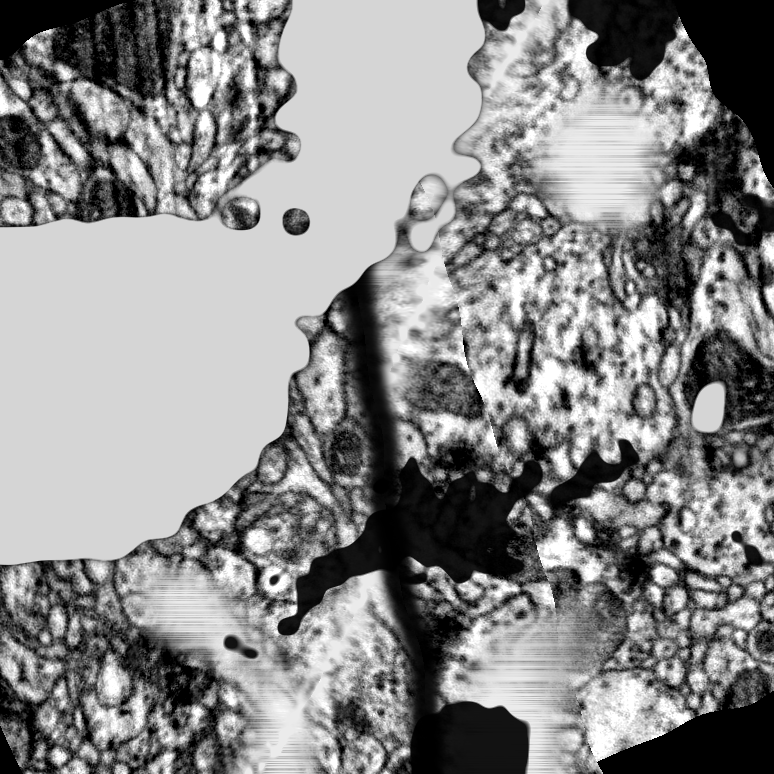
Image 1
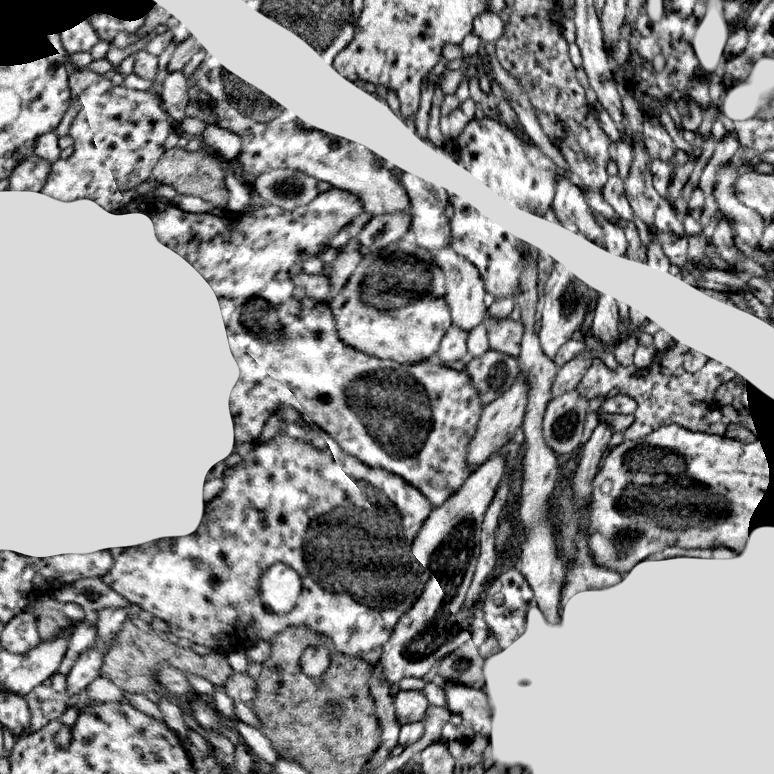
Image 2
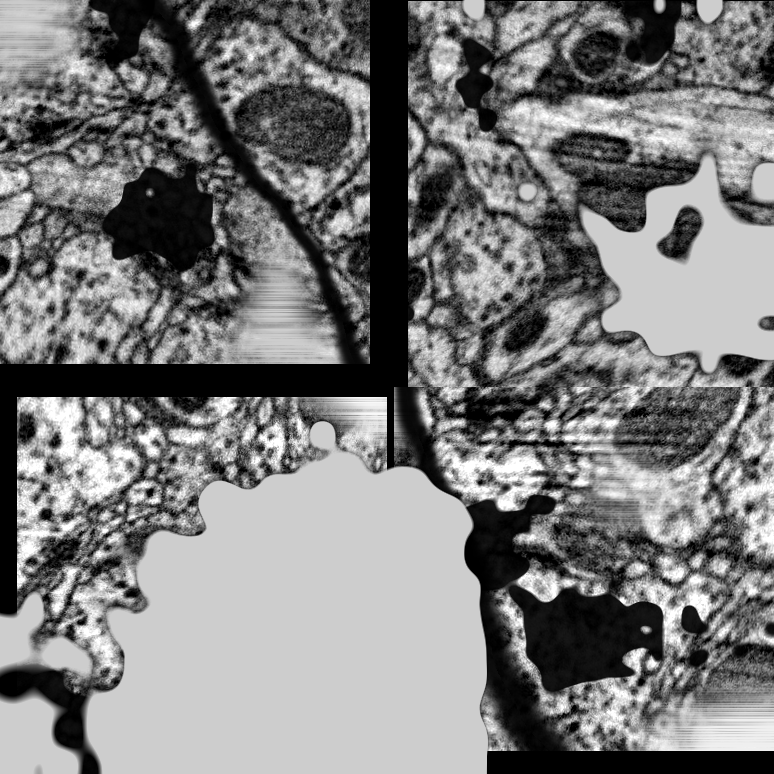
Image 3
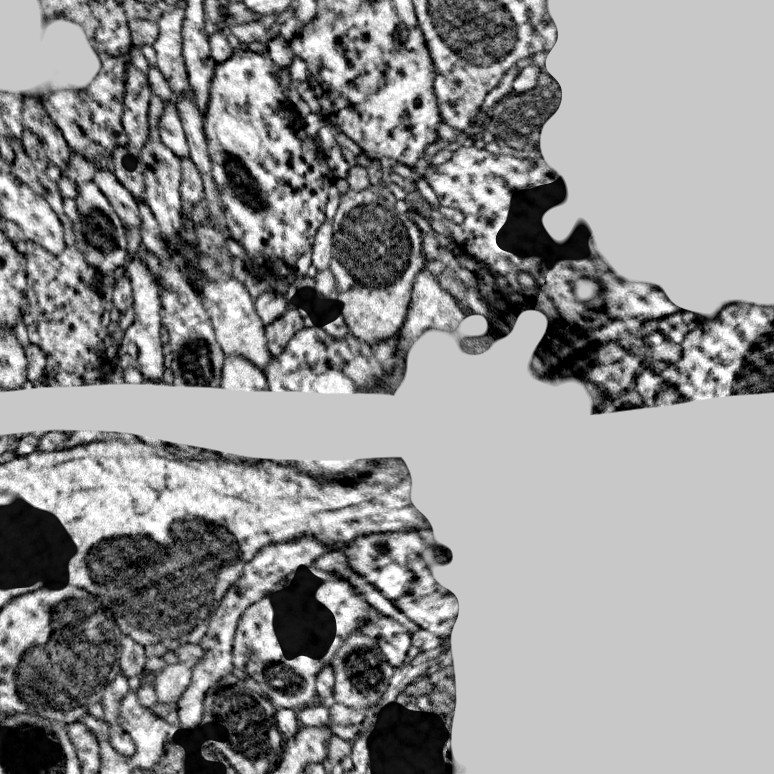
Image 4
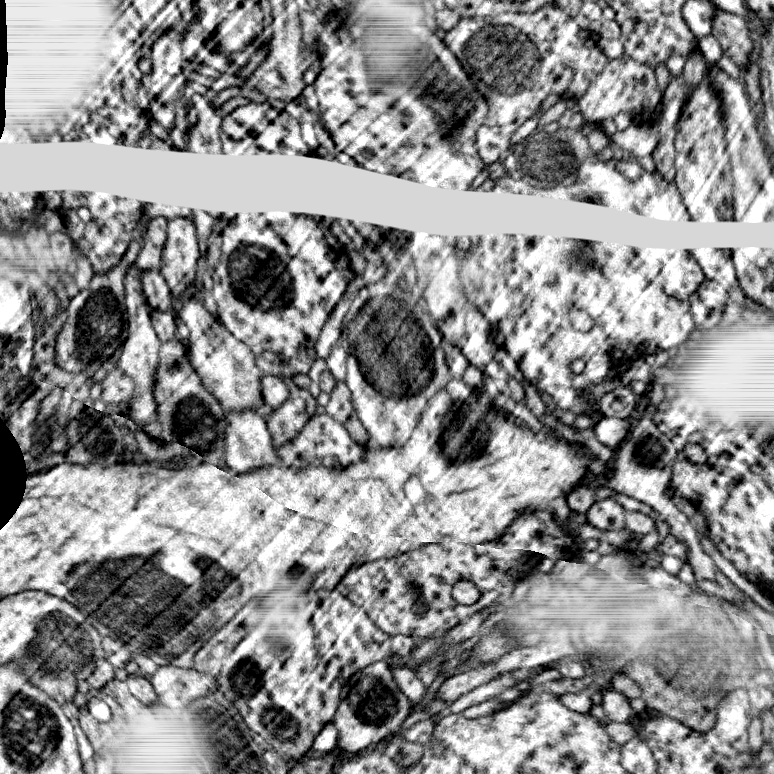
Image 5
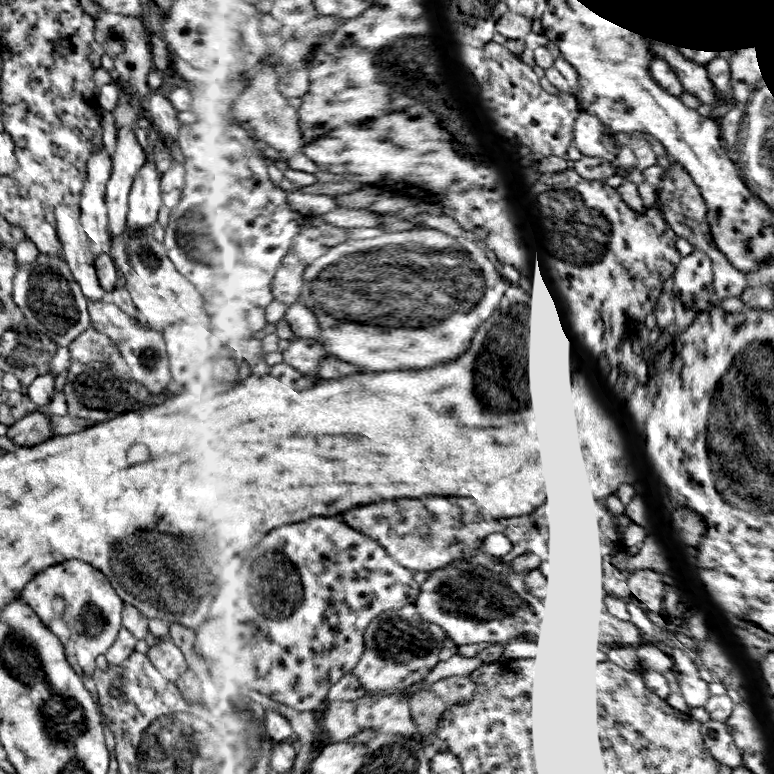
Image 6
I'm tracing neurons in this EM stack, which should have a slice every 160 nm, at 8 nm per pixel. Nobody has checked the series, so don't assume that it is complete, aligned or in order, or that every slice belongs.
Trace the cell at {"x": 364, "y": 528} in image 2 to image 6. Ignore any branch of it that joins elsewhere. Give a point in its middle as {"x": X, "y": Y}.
{"x": 429, "y": 534}

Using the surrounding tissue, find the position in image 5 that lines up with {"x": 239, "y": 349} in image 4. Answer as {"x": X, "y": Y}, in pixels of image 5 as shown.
{"x": 251, "y": 428}

